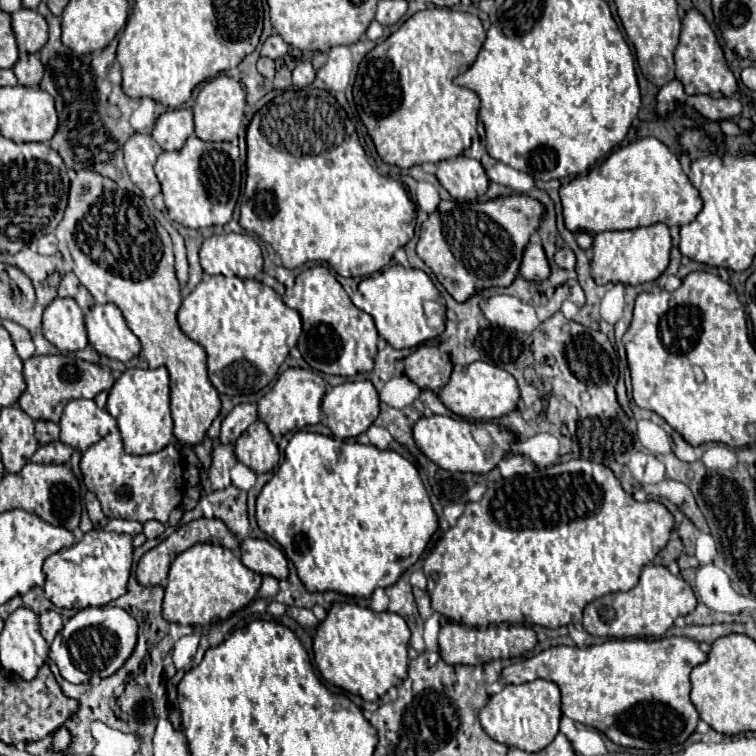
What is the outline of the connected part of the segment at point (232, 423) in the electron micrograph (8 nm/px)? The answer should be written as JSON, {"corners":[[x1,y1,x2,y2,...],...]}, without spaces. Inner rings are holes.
{"corners":[[237,404,221,424,221,442,233,444,259,418,257,404]]}

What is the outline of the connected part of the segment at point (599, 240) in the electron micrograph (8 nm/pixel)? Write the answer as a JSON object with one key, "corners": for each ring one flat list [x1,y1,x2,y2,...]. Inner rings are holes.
{"corners":[[665,224,641,226,635,230,599,232,593,238,591,276,597,284,609,284,609,282,621,282,625,286,645,284,657,280,667,270,669,254,671,254,671,236]]}

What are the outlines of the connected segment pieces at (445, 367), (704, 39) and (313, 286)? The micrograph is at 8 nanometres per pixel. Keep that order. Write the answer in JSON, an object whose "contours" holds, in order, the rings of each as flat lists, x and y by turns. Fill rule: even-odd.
{"contours":[[[421,344,405,358,405,376,421,390,439,392,449,382,451,372,453,364,449,354,437,346]],[[689,10,681,20,681,42,675,50,675,78,683,84,687,94,715,94,723,92,725,96,733,96,737,92,737,78,727,66,723,48,711,30,709,22,699,10]],[[311,266,296,278,292,290,279,291,283,302,301,314,303,334,297,348,305,362,323,374,355,376,374,368,379,334,373,318,353,306,349,294,327,266]]]}

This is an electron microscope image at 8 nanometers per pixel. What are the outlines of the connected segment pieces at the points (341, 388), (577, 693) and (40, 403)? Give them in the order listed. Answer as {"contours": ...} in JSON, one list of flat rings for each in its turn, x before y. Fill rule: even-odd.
{"contours":[[[369,380,345,382,325,394,321,408,333,436,351,438,367,432,379,416,379,394]],[[687,636,671,638,635,638,635,640,607,640,599,646,575,648,575,646,555,646,543,650,523,662,511,664,501,672,503,684,523,684,537,678,551,680,561,690,563,714,585,726,593,726,603,732,609,740,623,748,639,748,653,752,669,752,673,746,687,742,699,724,699,712,689,700,689,674,695,666,705,664,707,654,701,650,699,642]],[[31,356,23,362,23,376,27,382,25,392,19,398,19,406,33,420,51,420,59,422,63,408,69,400,75,398,95,398,99,392,109,390,115,384,115,378,97,364,89,364,85,360,73,360,69,356]]]}

